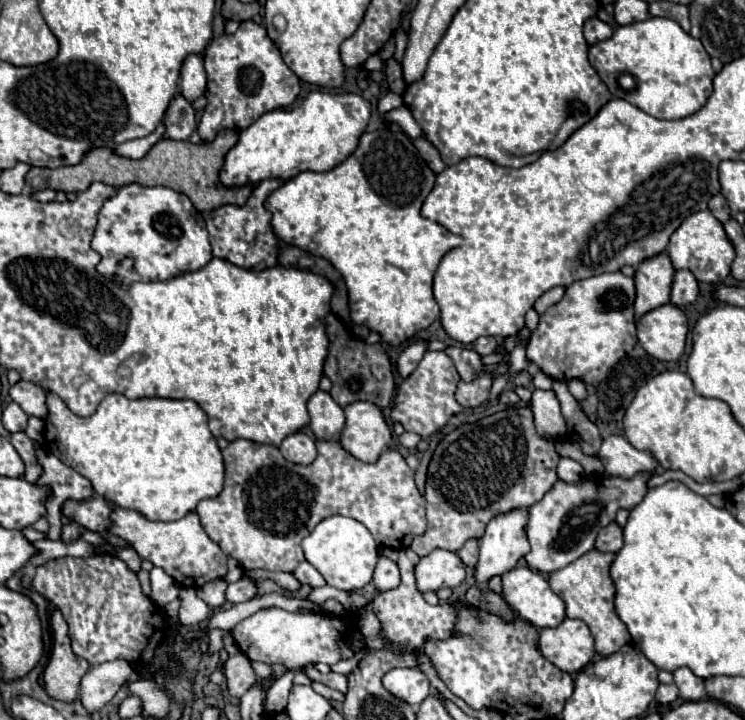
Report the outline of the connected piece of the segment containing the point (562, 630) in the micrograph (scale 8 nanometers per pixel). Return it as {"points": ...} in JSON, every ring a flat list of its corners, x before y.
{"points":[[564,619,556,629,542,629,538,647,552,665,566,673,580,671,596,655,590,629,580,619]]}

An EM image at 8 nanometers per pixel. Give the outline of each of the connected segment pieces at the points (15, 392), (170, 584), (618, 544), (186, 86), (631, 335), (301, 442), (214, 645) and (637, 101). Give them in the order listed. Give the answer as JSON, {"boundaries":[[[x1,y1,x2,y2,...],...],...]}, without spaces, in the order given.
{"boundaries":[[[20,379,16,385,10,387,10,397,28,413,40,419,46,417,46,393,40,385]],[[154,567,150,571,150,581,152,581,150,599,154,603,158,603,158,607,164,607,166,603,170,603,170,601,174,601,178,597,180,585,162,567]],[[616,521,602,527,602,531,598,533,598,539,596,539,596,549,618,553,622,549,622,545,624,545,624,535,622,535,622,527]],[[188,55,180,71,180,93,186,101,194,101,206,91,206,69,202,55]],[[620,271,574,281,572,285,566,287,562,301,550,307,546,315,540,315,540,323,526,343,526,357,532,363,536,363,552,379,558,379,558,381,584,379,592,385,598,385,608,375,610,367,614,367,614,363,618,363,618,359,622,359,622,355,626,355,636,345,634,297,636,297,634,279,624,277]],[[294,433,282,441,280,453,290,463,310,465,316,459,316,445,314,445,314,439,308,437,306,433]],[[212,629,210,631,210,647,208,647,208,653,214,653,214,651,220,651,224,647,224,637,230,635,230,631,224,631,224,629]],[[650,17,618,27,610,39,590,47,588,59,614,97,626,99,658,119,692,115,712,93,714,69,706,49,672,19]]]}

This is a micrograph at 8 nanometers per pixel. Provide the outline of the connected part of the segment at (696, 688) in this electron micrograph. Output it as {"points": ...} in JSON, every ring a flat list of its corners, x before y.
{"points":[[680,667,680,669,674,671,674,683,678,685,680,697,684,701,700,701,700,699,706,699,704,681,700,677,696,677,688,667]]}

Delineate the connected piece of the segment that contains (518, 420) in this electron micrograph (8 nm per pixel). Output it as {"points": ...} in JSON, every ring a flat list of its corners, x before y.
{"points":[[514,405,494,415,488,415,476,423,466,423,456,427,454,431,442,437,428,465,428,479,424,493,428,529,424,535,412,539,410,549,418,557,426,557,436,547,458,551,468,539,472,537,480,539,492,517,512,509,532,507,534,503,538,503,538,499,542,499,546,491,550,491,558,481,556,475,558,461,560,455,556,451,554,441,538,435,536,431,530,405]]}

